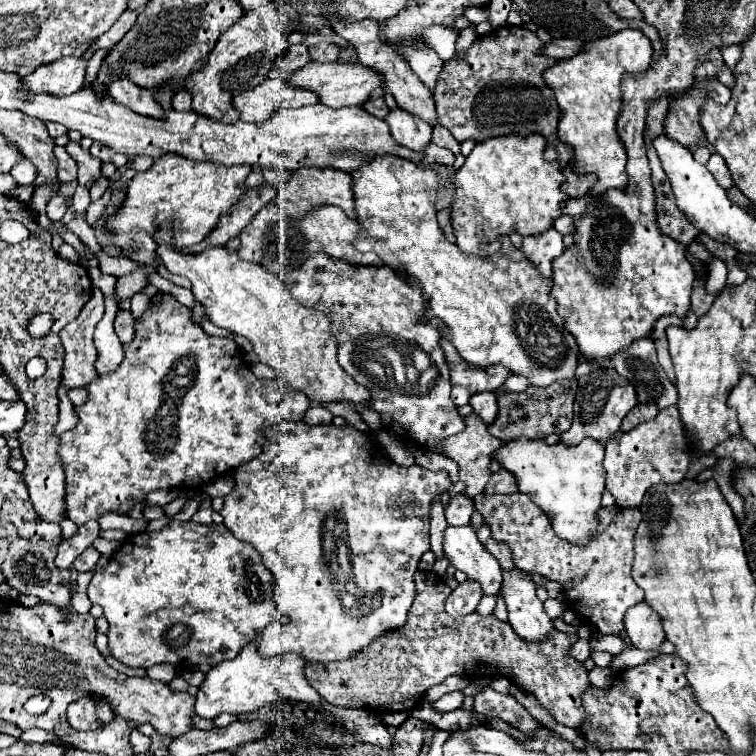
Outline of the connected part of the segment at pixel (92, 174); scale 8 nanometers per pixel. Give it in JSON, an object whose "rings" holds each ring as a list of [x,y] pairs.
{"rings":[[[70,142],[66,146],[66,150],[78,162],[78,184],[84,186],[84,188],[92,188],[102,178],[102,172],[100,172],[102,162],[98,162],[98,158],[94,158],[90,152],[82,150],[78,142]]]}

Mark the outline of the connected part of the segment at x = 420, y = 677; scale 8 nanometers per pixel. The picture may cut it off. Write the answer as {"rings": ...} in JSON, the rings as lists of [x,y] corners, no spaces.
{"rings":[[[418,570],[416,598],[408,612],[406,626],[386,632],[384,638],[378,638],[378,642],[372,642],[346,662],[330,662],[326,666],[306,664],[304,672],[310,686],[334,706],[410,712],[428,688],[440,684],[450,674],[460,674],[464,678],[508,676],[512,684],[536,696],[556,722],[580,730],[586,722],[582,696],[590,680],[582,662],[570,656],[570,646],[578,636],[554,630],[554,638],[550,638],[546,646],[530,646],[510,630],[508,622],[498,620],[494,614],[484,618],[474,612],[458,620],[448,616],[444,602],[450,592],[444,578],[434,576],[434,572]]]}

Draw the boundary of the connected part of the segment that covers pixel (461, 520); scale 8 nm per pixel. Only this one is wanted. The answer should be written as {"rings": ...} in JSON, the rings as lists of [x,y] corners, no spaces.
{"rings":[[[464,494],[454,496],[446,508],[446,520],[450,526],[466,526],[466,524],[470,524],[474,510],[476,508],[470,498],[464,498]]]}

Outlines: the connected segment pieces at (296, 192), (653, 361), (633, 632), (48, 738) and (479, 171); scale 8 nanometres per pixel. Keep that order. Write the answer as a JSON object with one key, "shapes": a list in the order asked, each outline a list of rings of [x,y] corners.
{"shapes":[[[[322,168],[322,170],[296,170],[290,176],[288,186],[284,186],[276,198],[274,204],[284,210],[288,216],[300,220],[306,214],[310,214],[312,210],[326,206],[326,204],[334,204],[338,208],[342,208],[350,218],[356,218],[356,210],[354,210],[354,190],[352,190],[352,176],[348,172],[340,172],[334,168]]],[[[652,338],[632,342],[630,350],[614,356],[614,368],[636,388],[640,404],[656,404],[658,410],[662,410],[674,406],[678,400],[674,384],[668,380],[656,358],[656,346]]],[[[646,602],[626,610],[624,626],[632,644],[640,650],[658,650],[666,640],[662,634],[662,620],[646,606]]],[[[24,730],[22,740],[30,740],[30,742],[60,742],[58,738],[54,738],[54,734],[44,732],[44,730]]],[[[530,134],[530,138],[490,138],[490,142],[482,142],[482,146],[474,146],[464,166],[456,172],[456,200],[452,202],[452,226],[456,246],[466,254],[476,256],[492,256],[498,252],[494,244],[498,244],[500,236],[520,234],[520,236],[536,236],[550,230],[552,222],[562,214],[560,202],[566,200],[566,194],[560,190],[564,176],[560,170],[560,162],[548,162],[544,158],[546,138],[540,134]]]]}

